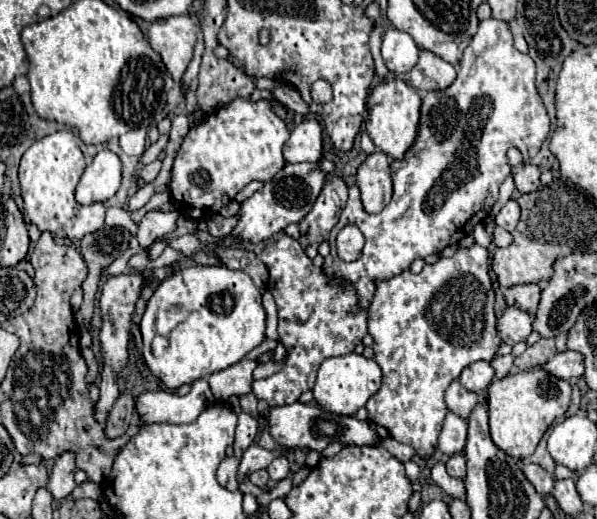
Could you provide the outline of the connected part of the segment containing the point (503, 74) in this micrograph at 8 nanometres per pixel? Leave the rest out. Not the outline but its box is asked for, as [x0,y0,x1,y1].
[322,19,550,311]

